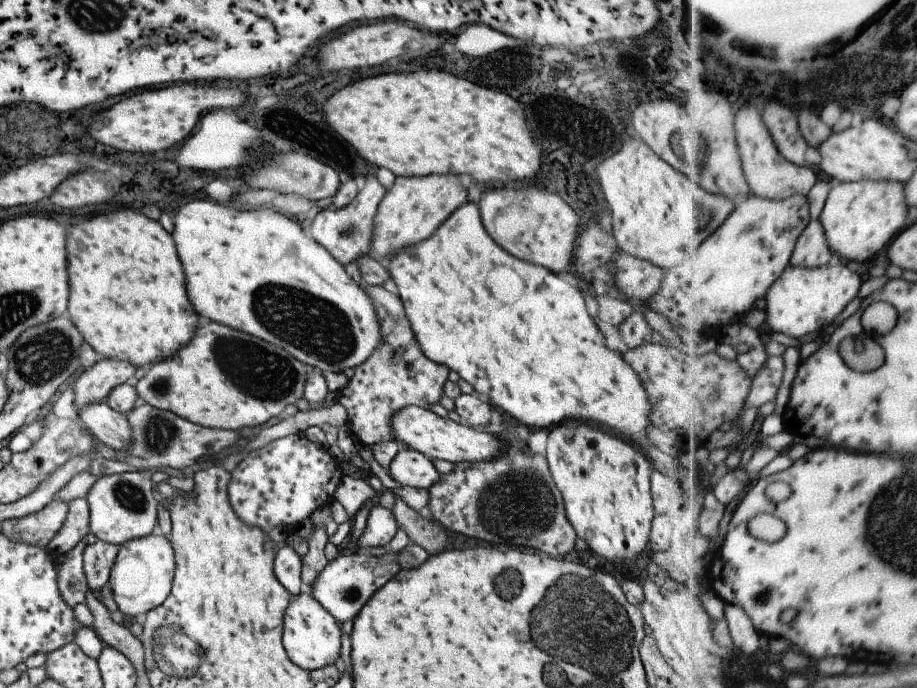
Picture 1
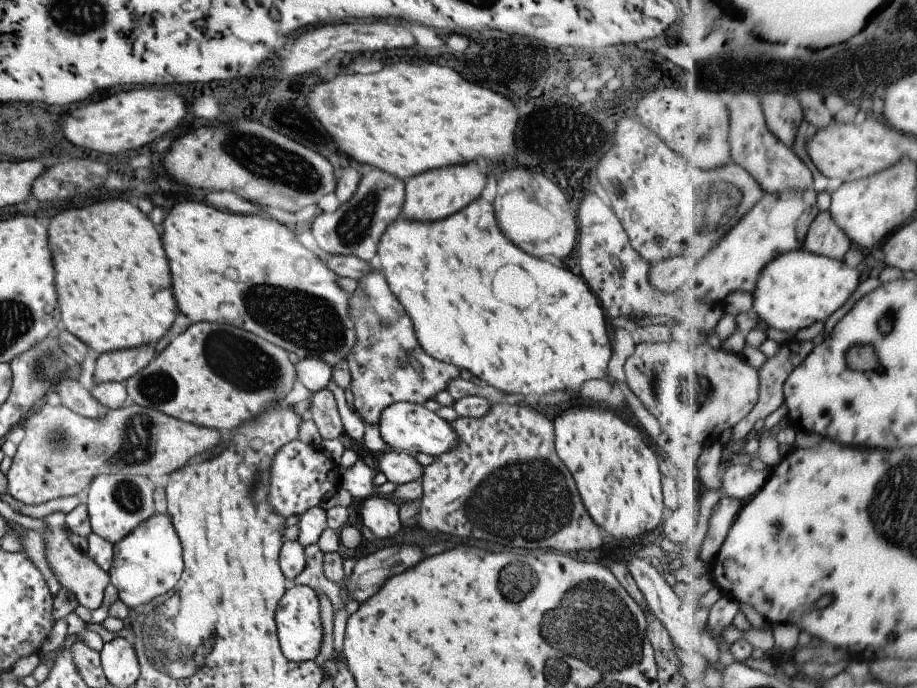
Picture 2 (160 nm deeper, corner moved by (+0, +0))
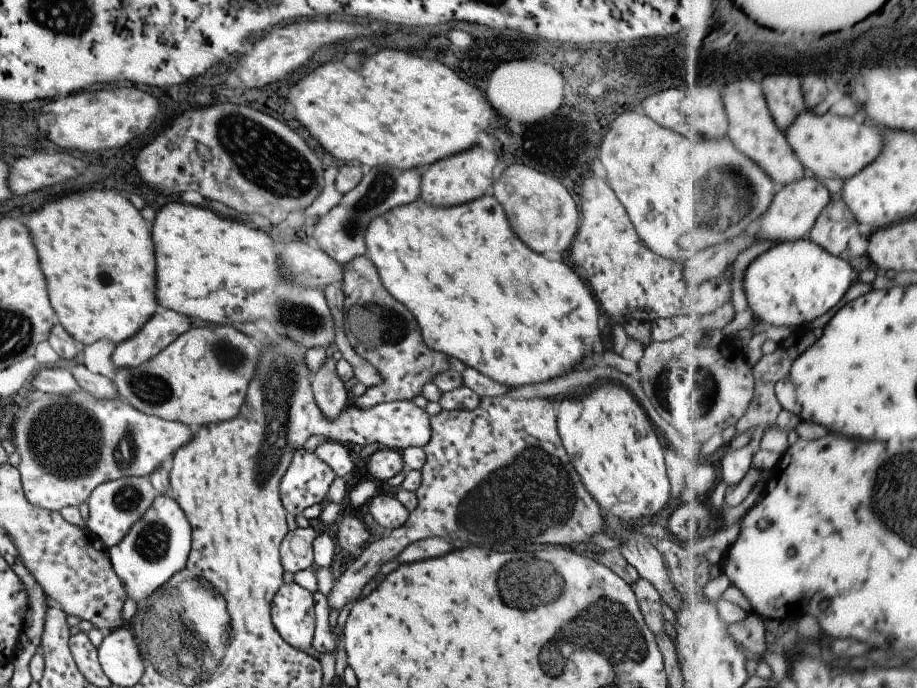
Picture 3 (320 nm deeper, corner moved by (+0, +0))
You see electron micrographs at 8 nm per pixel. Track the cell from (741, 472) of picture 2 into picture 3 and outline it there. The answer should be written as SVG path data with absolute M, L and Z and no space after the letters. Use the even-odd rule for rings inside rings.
M755 430L750 441L740 449L727 449L727 453L717 463L720 480L728 486L739 484L753 466L753 458L757 450L761 450L761 442L765 430Z

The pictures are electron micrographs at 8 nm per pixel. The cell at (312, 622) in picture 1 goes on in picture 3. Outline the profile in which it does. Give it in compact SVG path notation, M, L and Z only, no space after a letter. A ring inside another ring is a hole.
M293 581L283 583L270 602L270 619L277 634L296 651L311 652L315 630L312 594Z

